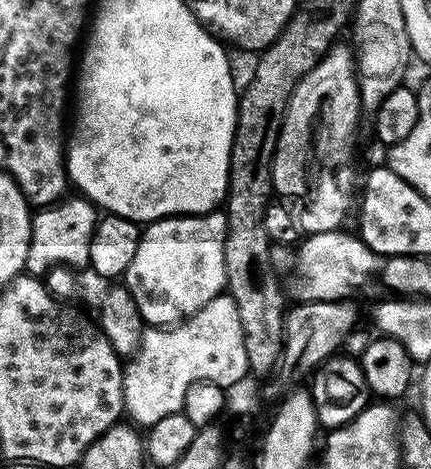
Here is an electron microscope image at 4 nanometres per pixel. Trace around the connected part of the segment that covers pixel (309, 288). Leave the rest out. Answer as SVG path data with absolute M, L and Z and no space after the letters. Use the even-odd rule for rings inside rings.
M338 229L335 231L328 231L327 233L319 233L318 235L310 235L308 237L302 238L300 240L299 246L295 251L295 272L297 271L297 276L293 279L293 295L297 303L315 303L323 299L332 299L334 301L345 301L350 298L349 295L352 291L357 291L360 287L365 287L369 283L369 279L373 279L381 271L381 263L383 263L382 256L379 256L373 252L370 247L368 247L363 240L361 240L356 234L348 235L345 229Z

